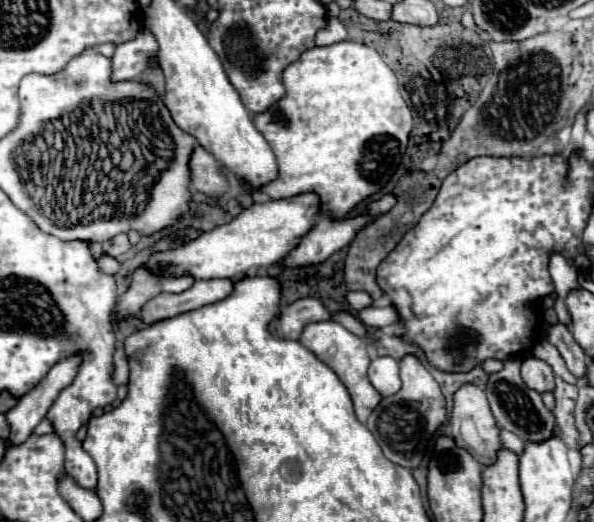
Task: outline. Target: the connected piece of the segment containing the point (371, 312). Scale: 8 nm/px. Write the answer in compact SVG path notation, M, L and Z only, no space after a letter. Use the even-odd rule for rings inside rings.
M392 304L384 306L384 308L376 308L376 306L364 308L364 310L360 310L358 318L370 328L382 328L382 326L390 326L390 324L400 322L400 314L398 314L396 306L392 306Z

